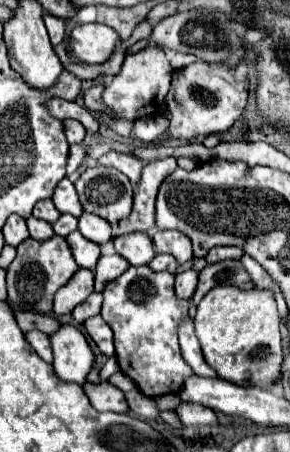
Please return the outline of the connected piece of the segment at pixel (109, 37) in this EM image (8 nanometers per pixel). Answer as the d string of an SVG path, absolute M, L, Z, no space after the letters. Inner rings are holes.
M95 22L95 24L75 26L67 40L67 48L71 56L79 62L103 64L115 50L117 40L119 36L113 28Z

